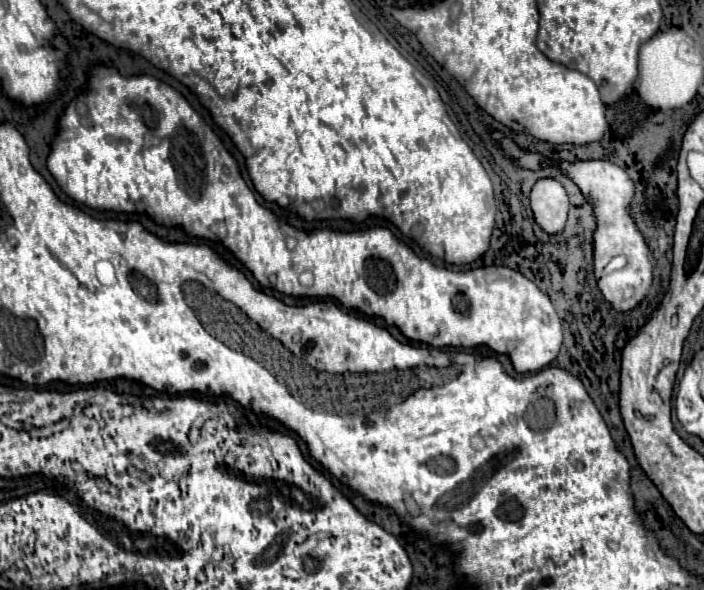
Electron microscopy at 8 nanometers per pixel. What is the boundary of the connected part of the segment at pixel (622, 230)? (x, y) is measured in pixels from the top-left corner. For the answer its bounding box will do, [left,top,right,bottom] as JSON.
[560,160,652,310]

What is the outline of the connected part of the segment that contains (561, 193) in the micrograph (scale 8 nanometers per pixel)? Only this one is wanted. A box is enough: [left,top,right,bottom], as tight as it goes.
[530,178,568,232]

